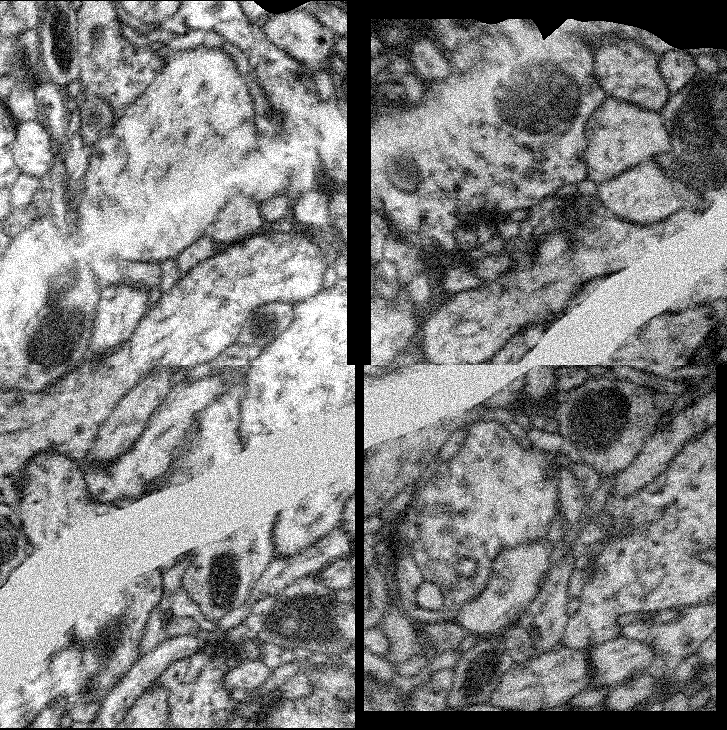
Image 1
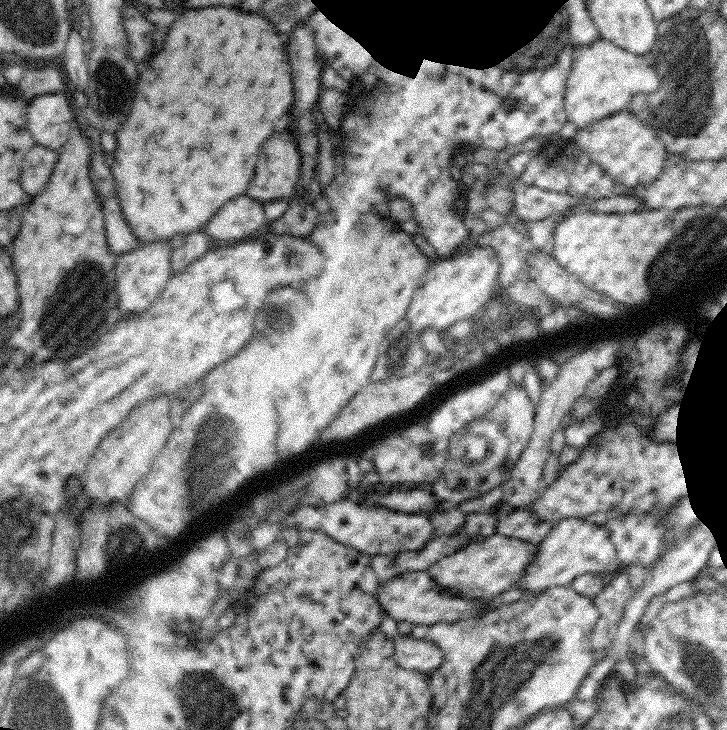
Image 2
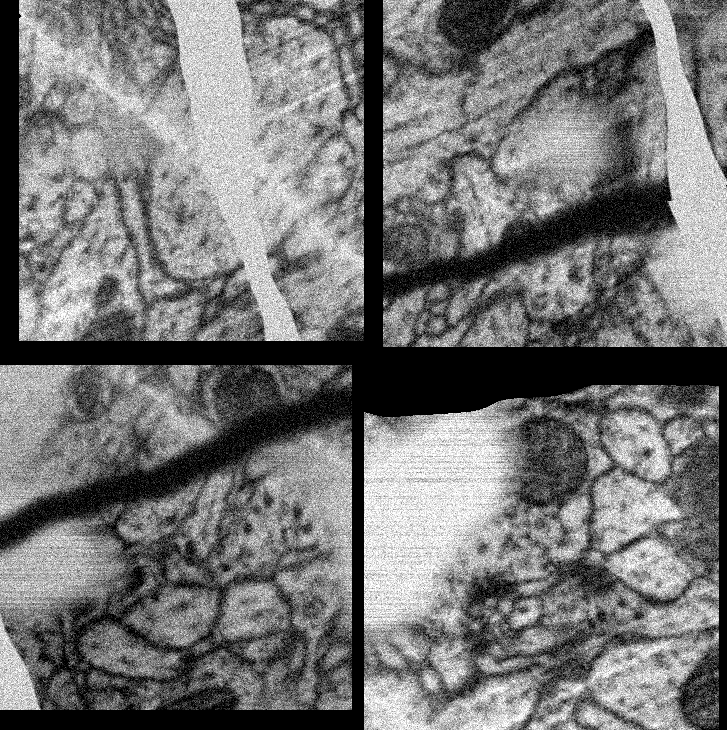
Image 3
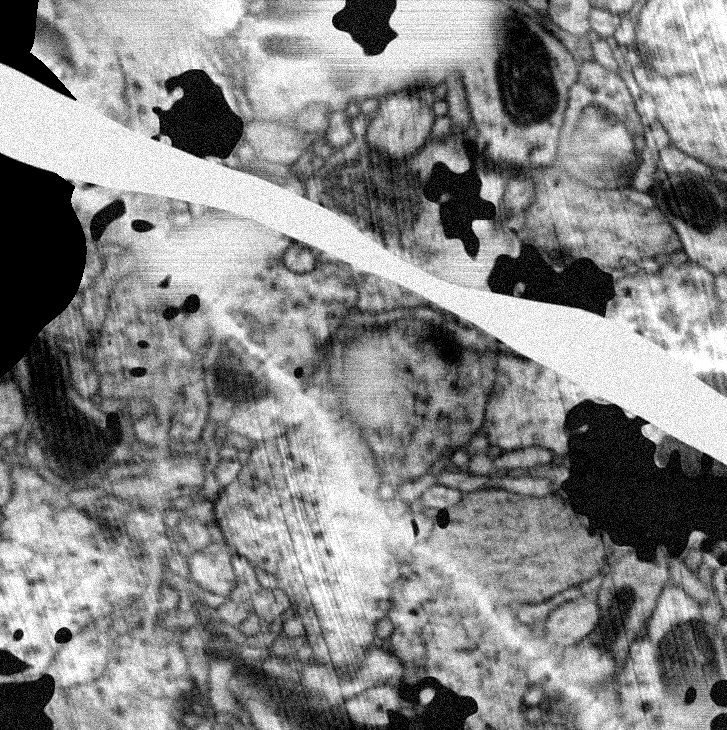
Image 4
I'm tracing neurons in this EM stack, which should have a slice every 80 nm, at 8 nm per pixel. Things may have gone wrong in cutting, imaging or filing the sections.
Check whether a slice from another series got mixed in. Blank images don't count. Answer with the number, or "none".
4

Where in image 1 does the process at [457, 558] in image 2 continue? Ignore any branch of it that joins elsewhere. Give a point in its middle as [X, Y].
[546, 683]

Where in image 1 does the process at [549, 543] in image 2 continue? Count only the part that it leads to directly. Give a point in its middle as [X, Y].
[611, 663]

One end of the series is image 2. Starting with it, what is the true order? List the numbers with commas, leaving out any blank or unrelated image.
2, 3, 1

